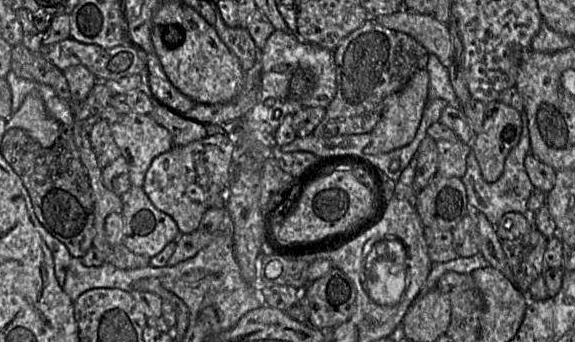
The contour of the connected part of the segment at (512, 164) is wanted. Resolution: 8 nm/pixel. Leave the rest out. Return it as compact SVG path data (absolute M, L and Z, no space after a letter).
M524 117L524 128L520 141L507 155L503 173L497 181L492 183L486 182L482 177L475 154L471 151L468 155L466 160L466 173L461 178L466 188L468 203L470 207L483 213L491 224L496 225L501 217L508 212L518 212L531 217L527 208L527 202L535 187L531 183L524 166L524 160L528 154L530 154L530 137Z

